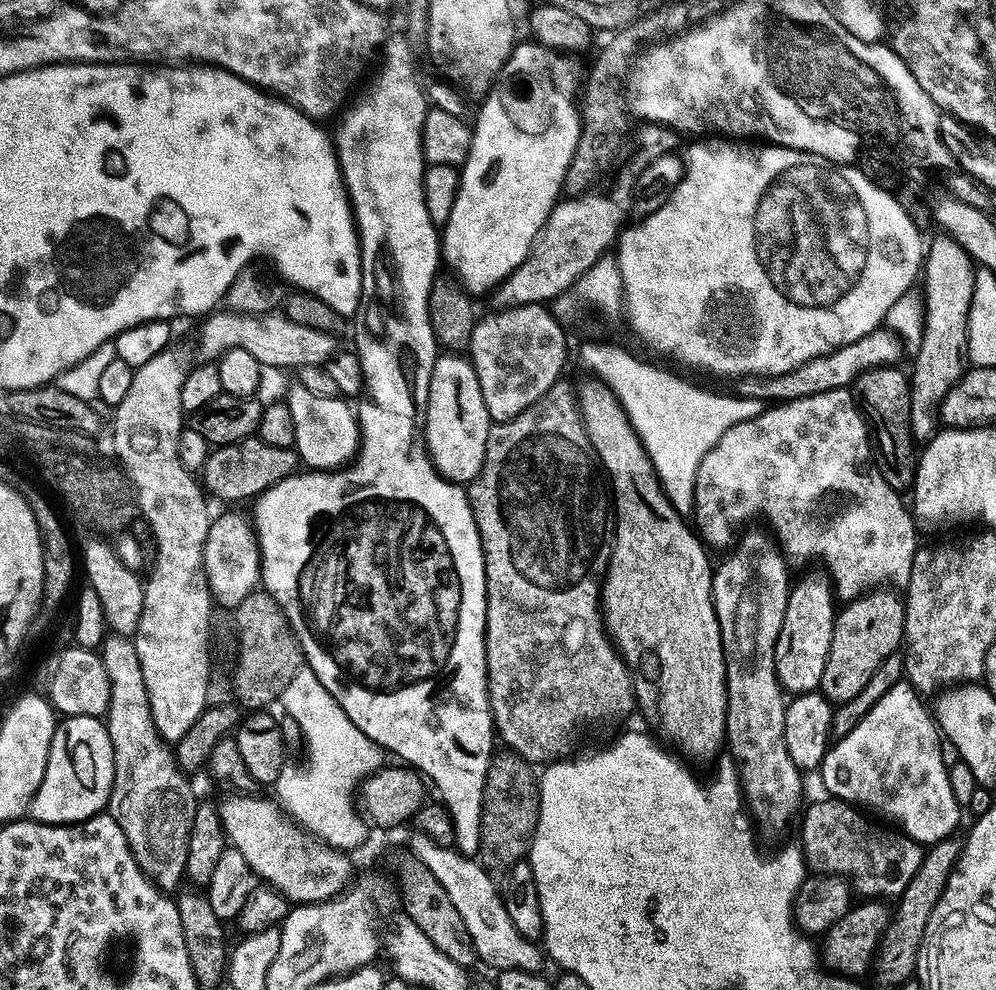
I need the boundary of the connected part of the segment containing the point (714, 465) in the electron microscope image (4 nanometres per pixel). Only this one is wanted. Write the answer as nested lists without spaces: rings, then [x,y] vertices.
[[[848,390],[834,391],[824,393],[818,397],[803,397],[801,400],[777,403],[768,409],[770,409],[769,412],[764,412],[761,416],[754,417],[753,420],[744,420],[741,424],[740,421],[733,423],[731,430],[712,447],[710,454],[706,454],[704,460],[700,463],[698,482],[696,483],[694,517],[696,516],[697,521],[695,520],[695,523],[698,525],[699,535],[705,545],[712,550],[715,550],[715,548],[731,549],[734,544],[734,536],[732,540],[732,523],[744,524],[747,520],[755,521],[760,518],[760,510],[764,510],[764,515],[770,514],[767,523],[773,533],[782,530],[784,534],[788,534],[786,530],[800,530],[800,528],[806,528],[806,530],[830,528],[832,530],[830,536],[828,536],[830,538],[830,563],[826,565],[826,572],[831,577],[835,595],[841,601],[851,602],[873,589],[879,589],[882,586],[882,578],[888,576],[888,568],[912,568],[918,547],[918,541],[916,541],[917,521],[914,519],[909,505],[908,508],[904,505],[903,499],[905,497],[901,493],[894,491],[886,482],[886,478],[882,478],[882,474],[876,468],[874,453],[870,447],[870,428],[865,417],[858,411],[858,404],[853,393]]]

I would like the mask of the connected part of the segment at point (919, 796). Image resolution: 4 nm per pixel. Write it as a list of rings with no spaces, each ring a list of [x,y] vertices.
[[[905,682],[894,686],[866,718],[862,718],[862,726],[854,730],[854,734],[841,736],[829,748],[828,756],[824,759],[822,775],[824,788],[833,800],[843,800],[869,813],[877,812],[885,816],[899,831],[909,836],[914,842],[931,846],[941,844],[943,840],[951,840],[957,835],[956,827],[960,824],[962,806],[958,798],[954,798],[954,789],[950,786],[948,773],[949,761],[944,761],[942,733],[934,719],[933,713],[923,704],[921,693]]]

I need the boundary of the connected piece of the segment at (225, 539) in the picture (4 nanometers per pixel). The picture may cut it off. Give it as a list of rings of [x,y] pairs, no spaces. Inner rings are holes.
[[[228,510],[225,516],[217,515],[210,526],[210,534],[206,538],[204,551],[204,569],[208,579],[208,589],[212,592],[213,601],[228,610],[235,610],[250,598],[261,587],[264,578],[264,559],[260,553],[260,540],[256,537],[256,529],[240,510]]]

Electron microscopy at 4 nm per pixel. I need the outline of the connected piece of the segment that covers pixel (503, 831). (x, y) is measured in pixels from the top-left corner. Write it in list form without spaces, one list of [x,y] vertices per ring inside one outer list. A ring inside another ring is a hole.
[[[501,751],[493,755],[486,778],[480,823],[478,860],[492,874],[511,873],[531,853],[532,839],[536,836],[540,821],[540,780],[537,769],[521,756],[517,756],[515,751],[504,751],[508,752]]]

